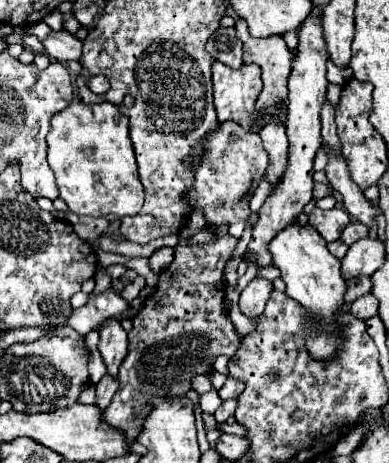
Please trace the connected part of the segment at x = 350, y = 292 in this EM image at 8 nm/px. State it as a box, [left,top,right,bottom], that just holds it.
[344,278,370,304]

